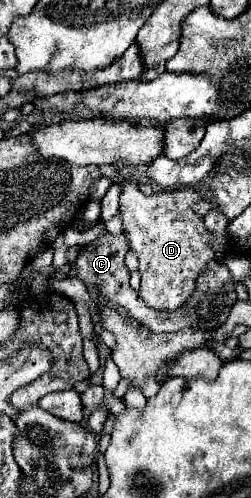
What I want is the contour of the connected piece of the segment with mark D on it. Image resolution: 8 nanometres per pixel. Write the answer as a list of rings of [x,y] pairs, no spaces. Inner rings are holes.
[[[121,169],[121,175],[121,221],[129,247],[139,259],[139,297],[147,307],[157,311],[179,309],[195,291],[197,277],[211,261],[217,259],[217,253],[211,245],[213,235],[205,229],[203,217],[193,209],[193,205],[203,197],[193,189],[161,191],[147,197],[139,191],[127,169]]]

